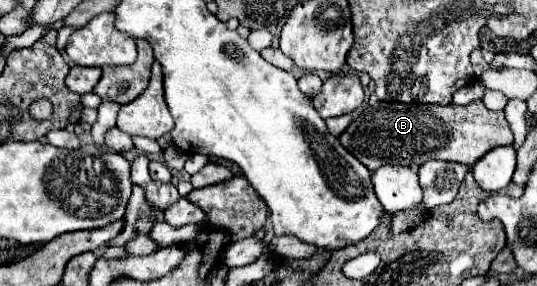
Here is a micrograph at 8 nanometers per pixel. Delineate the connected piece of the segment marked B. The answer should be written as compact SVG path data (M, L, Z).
M376 102L358 112L338 140L374 172L388 162L398 166L422 166L428 160L450 160L472 166L492 148L510 146L514 134L504 118L504 110L488 110L482 102L472 102L470 106Z

